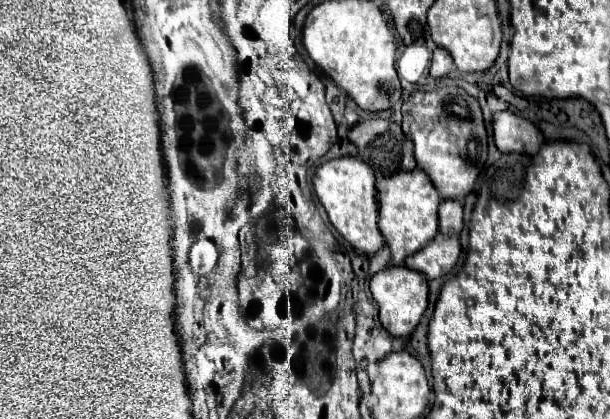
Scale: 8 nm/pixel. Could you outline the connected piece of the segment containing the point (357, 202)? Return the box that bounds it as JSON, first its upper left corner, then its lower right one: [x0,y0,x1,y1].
[313,156,383,256]

